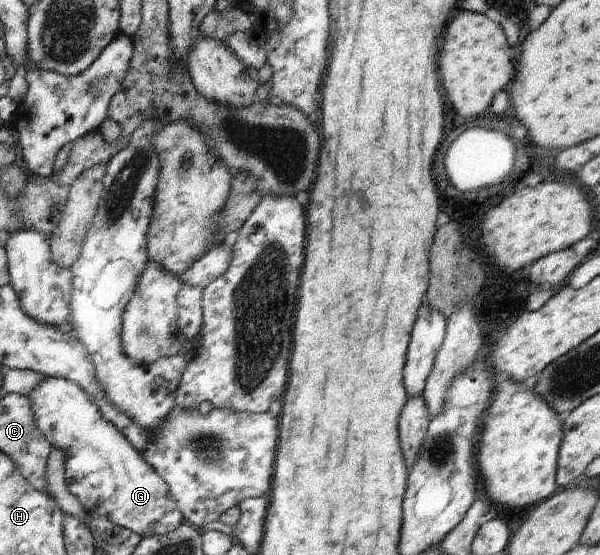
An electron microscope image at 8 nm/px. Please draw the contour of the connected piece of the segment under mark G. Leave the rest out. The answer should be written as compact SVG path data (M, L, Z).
M62 378L45 379L29 396L35 424L44 439L54 448L60 448L65 457L65 480L70 493L78 498L81 506L102 518L108 518L120 527L129 529L141 538L170 533L185 523L185 517L177 509L168 484L148 465L134 446L114 424L107 422L94 400L74 382Z

